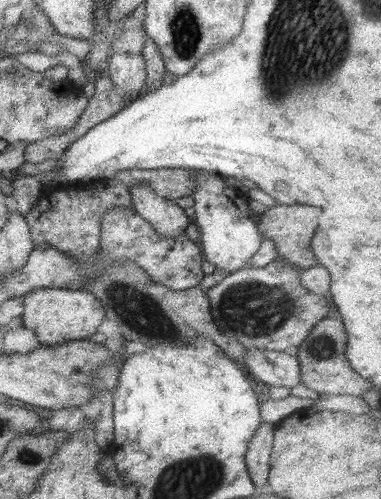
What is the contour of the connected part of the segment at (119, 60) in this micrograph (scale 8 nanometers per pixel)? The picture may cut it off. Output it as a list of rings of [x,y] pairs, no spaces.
[[[119,52],[109,57],[106,67],[106,75],[122,94],[134,98],[143,92],[146,71],[142,55]]]

